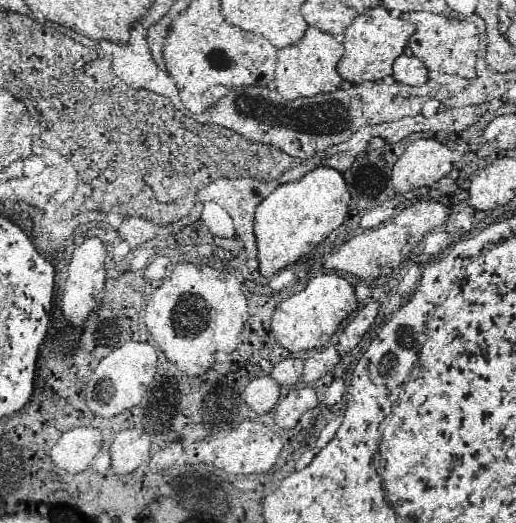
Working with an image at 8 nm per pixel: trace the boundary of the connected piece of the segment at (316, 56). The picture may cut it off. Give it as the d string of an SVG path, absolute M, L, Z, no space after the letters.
M308 27L304 37L298 43L288 45L288 47L276 47L276 55L272 63L274 66L272 81L274 81L276 91L288 101L334 91L342 83L342 77L336 73L336 65L342 53L344 53L342 43L334 35L324 33L316 27Z

